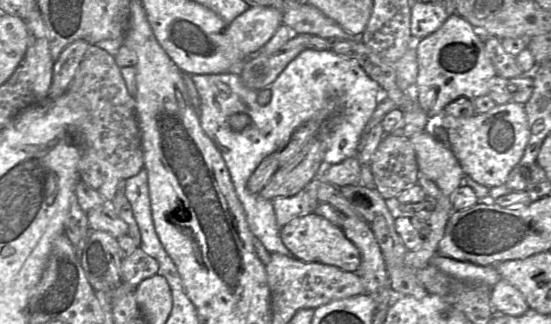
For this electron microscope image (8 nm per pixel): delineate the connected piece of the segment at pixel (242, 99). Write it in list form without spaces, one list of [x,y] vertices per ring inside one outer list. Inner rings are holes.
[[[311,48],[300,52],[267,87],[271,90],[271,99],[266,105],[258,103],[258,91],[247,87],[239,74],[193,74],[191,79],[200,97],[201,126],[222,154],[236,194],[243,205],[251,233],[270,253],[291,255],[280,237],[281,228],[276,222],[272,200],[262,199],[258,193],[249,192],[248,179],[263,159],[277,151],[298,126],[313,116],[319,116],[319,119],[323,121],[322,124],[326,124],[328,128],[328,146],[323,166],[334,165],[350,157],[358,157],[363,129],[379,103],[379,85],[370,78],[355,59],[341,56],[331,50]],[[235,114],[245,114],[250,118],[250,122],[241,130],[233,129],[230,125],[230,119]]]

